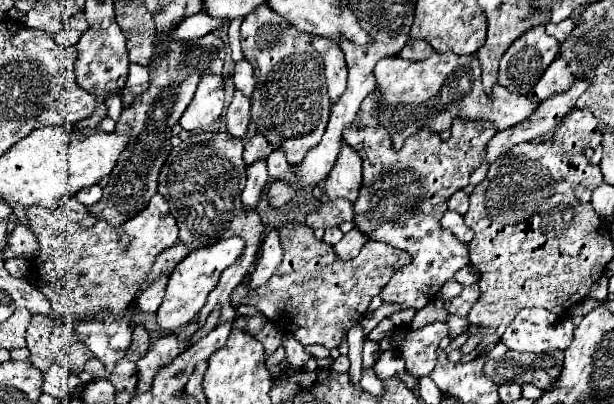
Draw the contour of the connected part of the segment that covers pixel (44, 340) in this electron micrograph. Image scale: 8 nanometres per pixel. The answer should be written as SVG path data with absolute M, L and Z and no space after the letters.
M34 314L26 330L26 348L30 350L32 364L46 372L52 364L60 364L80 374L84 364L94 354L76 340L74 332L60 320Z

